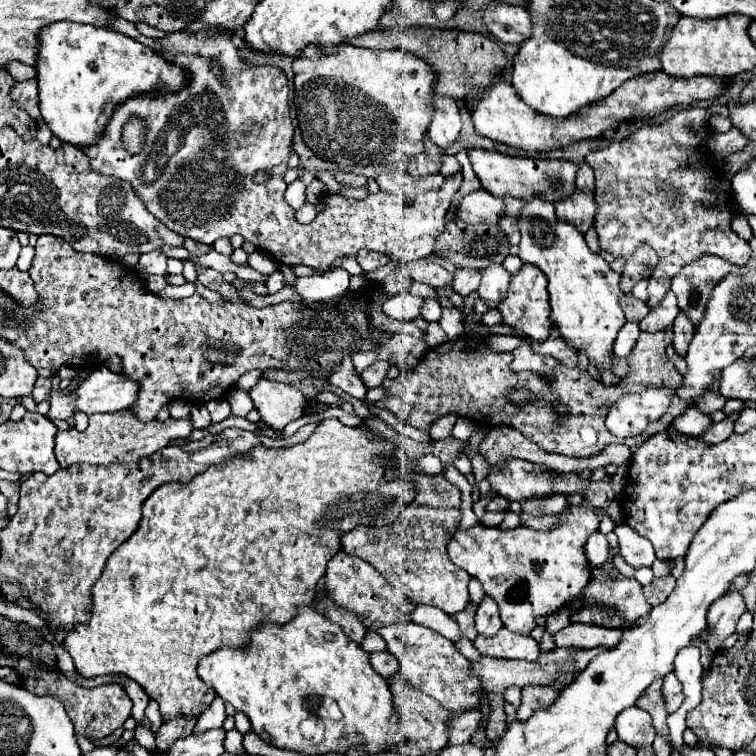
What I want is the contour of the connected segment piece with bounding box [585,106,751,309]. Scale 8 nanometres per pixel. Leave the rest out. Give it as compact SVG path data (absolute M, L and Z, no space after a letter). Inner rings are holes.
M683 108L673 118L665 122L639 122L639 128L625 140L609 144L605 150L593 150L587 154L589 166L595 170L595 202L597 202L597 216L595 228L599 234L599 244L605 252L613 256L629 258L631 252L641 244L647 242L657 254L659 264L649 278L647 289L649 309L658 304L669 290L669 280L689 262L697 260L703 254L717 254L733 264L747 264L751 248L745 240L741 240L729 226L731 208L727 194L713 194L713 174L709 168L713 166L711 158L705 158L705 144L709 132L709 116L703 108Z

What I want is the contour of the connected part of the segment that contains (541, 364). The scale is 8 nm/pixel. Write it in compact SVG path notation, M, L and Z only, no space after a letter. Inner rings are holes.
M523 342L521 346L517 346L513 350L513 356L515 356L515 360L513 360L511 368L515 372L529 370L529 372L539 372L543 376L551 376L551 372L553 372L551 368L557 366L555 358L551 358L551 356L539 356L537 352L533 352L531 344L527 344L527 342Z

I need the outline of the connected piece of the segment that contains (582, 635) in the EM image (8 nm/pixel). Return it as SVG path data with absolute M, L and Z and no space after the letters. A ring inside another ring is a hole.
M569 624L567 628L559 630L555 638L555 646L565 646L565 648L615 648L621 640L621 628L603 628L603 626L591 626L591 624Z

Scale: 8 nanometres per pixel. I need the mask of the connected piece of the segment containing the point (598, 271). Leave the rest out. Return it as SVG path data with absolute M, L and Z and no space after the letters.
M533 196L525 202L517 216L517 226L521 232L519 258L539 266L549 280L553 324L561 336L577 350L583 350L597 368L611 368L613 342L625 324L625 314L619 306L619 296L623 294L619 288L621 274L611 270L603 256L589 250L585 236L575 224L557 220L555 206L543 200L543 196Z

